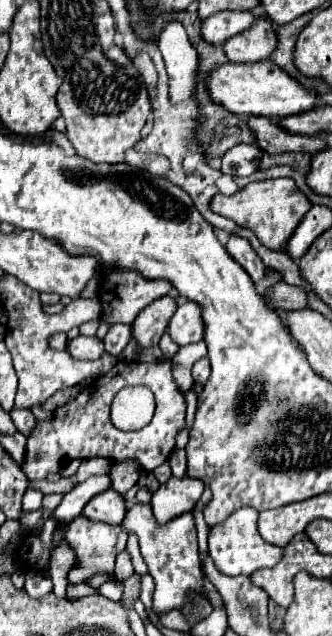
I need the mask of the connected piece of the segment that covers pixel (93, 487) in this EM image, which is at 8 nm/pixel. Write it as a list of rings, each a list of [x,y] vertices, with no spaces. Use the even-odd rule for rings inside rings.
[[[104,474],[104,476],[90,476],[90,478],[84,480],[82,484],[76,484],[76,488],[70,490],[70,492],[64,496],[64,500],[62,500],[60,506],[54,510],[52,516],[54,516],[56,520],[60,520],[60,522],[70,522],[70,520],[74,520],[74,518],[82,512],[82,508],[86,506],[86,502],[88,502],[90,498],[94,498],[96,494],[108,490],[110,486],[112,486],[112,484],[110,484],[108,474]]]

